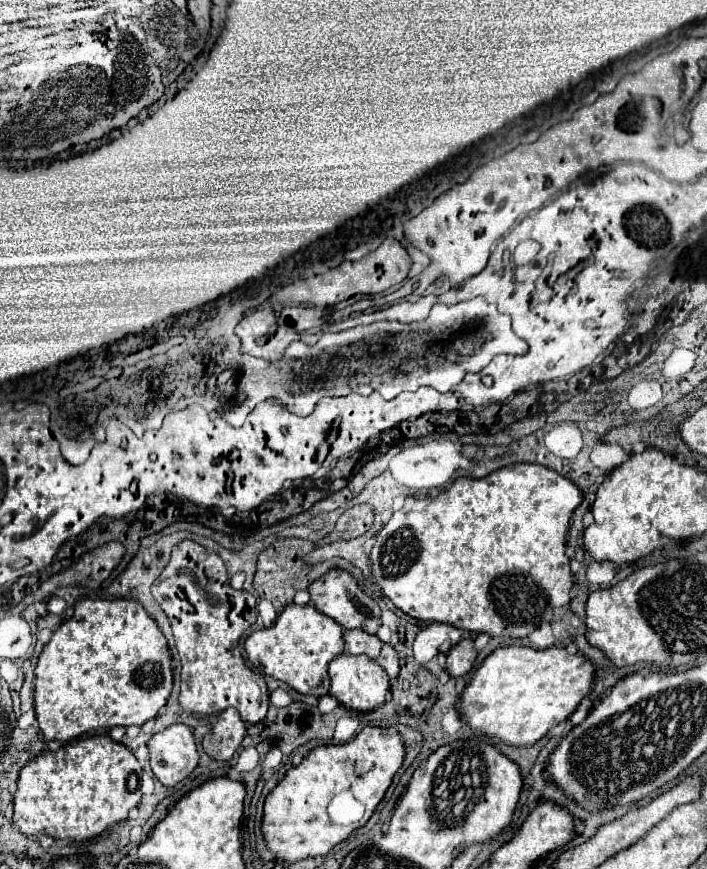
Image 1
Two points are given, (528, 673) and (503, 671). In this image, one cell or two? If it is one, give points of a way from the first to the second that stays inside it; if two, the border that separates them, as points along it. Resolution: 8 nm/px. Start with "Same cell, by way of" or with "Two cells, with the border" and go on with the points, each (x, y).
Same cell, by way of (516, 673)

